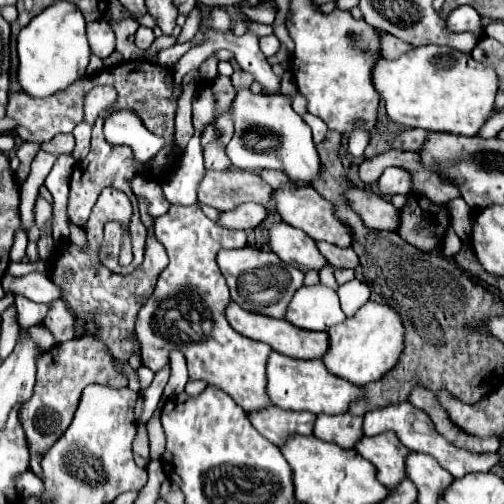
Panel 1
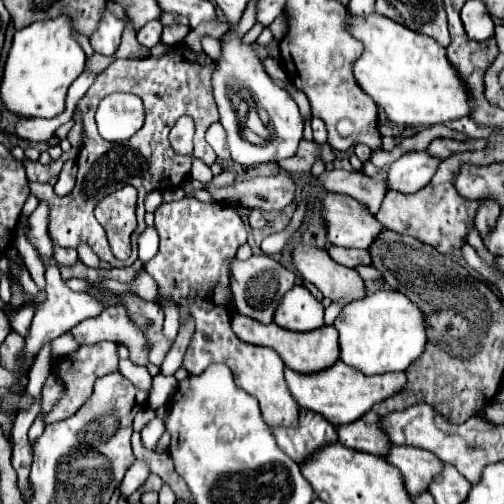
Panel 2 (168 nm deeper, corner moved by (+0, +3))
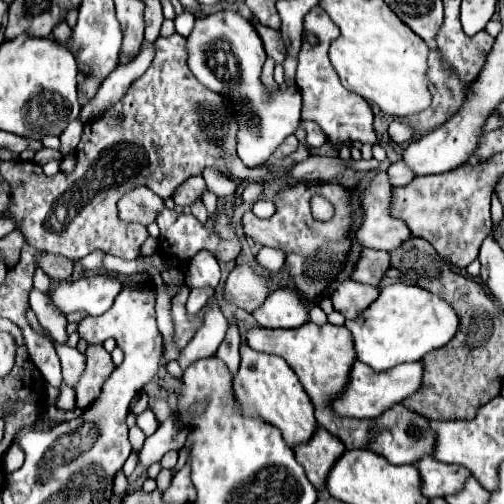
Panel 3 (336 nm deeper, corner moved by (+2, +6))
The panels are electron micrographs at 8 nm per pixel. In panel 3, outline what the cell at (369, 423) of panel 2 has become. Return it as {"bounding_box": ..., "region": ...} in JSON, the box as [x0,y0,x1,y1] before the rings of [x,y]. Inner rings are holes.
{"bounding_box":[369,404,435,464],"region":[[[403,404],[393,406],[389,412],[383,412],[377,418],[377,426],[381,428],[377,440],[373,440],[373,444],[369,444],[369,450],[385,456],[391,464],[413,464],[425,456],[433,456],[435,450],[435,434],[431,434],[429,428],[429,418],[409,410]]]}

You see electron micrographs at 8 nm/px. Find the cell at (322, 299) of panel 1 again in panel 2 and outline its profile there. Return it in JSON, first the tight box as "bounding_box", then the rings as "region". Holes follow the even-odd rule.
{"bounding_box":[275,285,325,331],"region":[[[295,285],[275,311],[275,323],[291,331],[313,331],[325,325],[325,307],[303,285]]]}

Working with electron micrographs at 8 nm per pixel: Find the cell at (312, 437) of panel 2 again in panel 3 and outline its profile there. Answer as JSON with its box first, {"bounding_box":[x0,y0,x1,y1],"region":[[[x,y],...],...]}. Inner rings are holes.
{"bounding_box":[293,426,345,492],"region":[[[319,426],[315,436],[305,444],[295,446],[293,452],[295,452],[297,462],[305,468],[309,482],[319,492],[325,492],[327,476],[331,468],[335,466],[335,462],[345,452],[345,446],[341,444],[341,440],[337,440],[333,434],[329,434],[325,428]]]}

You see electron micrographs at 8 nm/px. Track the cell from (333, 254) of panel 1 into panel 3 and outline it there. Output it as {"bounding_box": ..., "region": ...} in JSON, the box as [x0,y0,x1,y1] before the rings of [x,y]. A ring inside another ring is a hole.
{"bounding_box":[353,248,391,286],"region":[[[365,248],[361,252],[361,260],[353,272],[353,280],[361,284],[381,286],[381,280],[385,278],[385,272],[391,268],[391,256],[389,252],[377,252],[371,248]]]}

